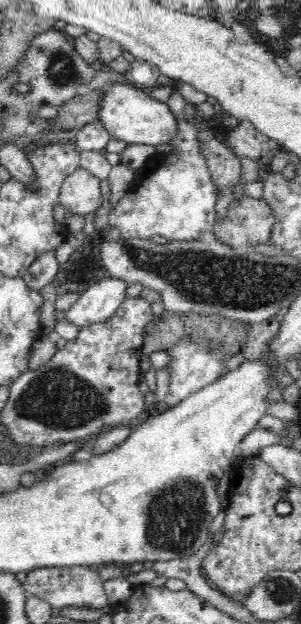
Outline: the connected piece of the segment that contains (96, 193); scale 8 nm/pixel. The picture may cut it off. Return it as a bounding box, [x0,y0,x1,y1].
[58,168,100,215]

